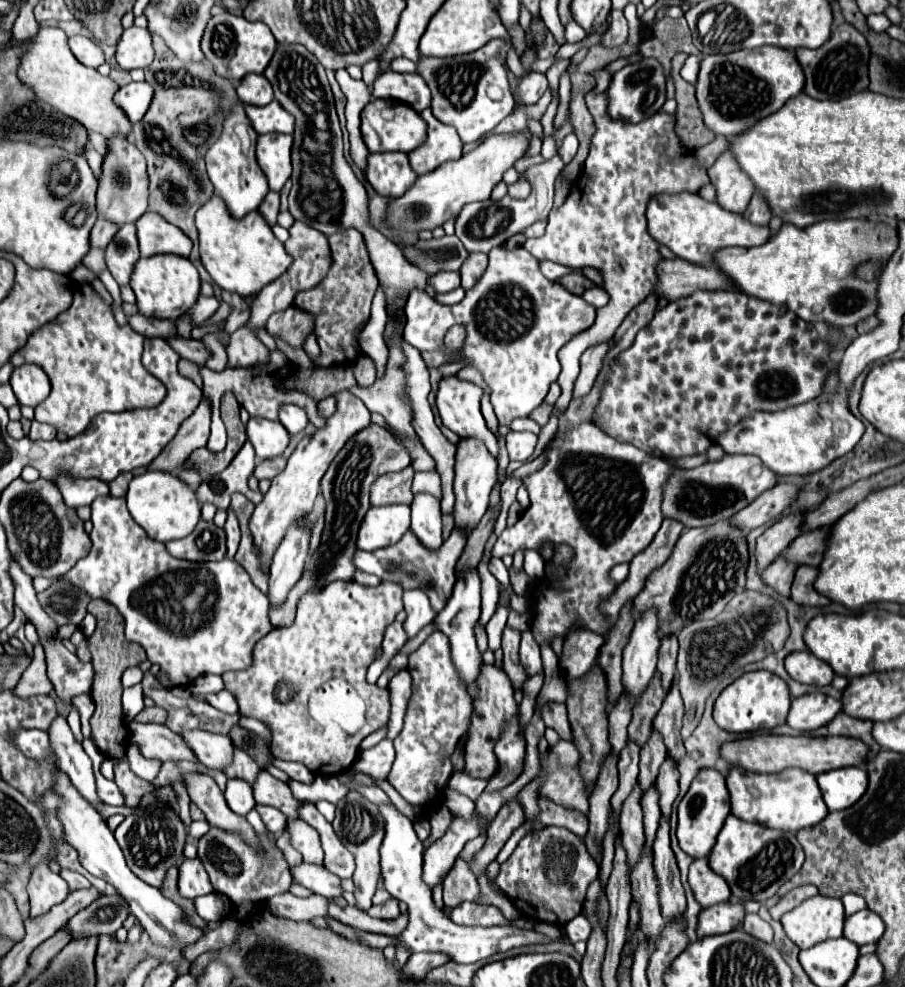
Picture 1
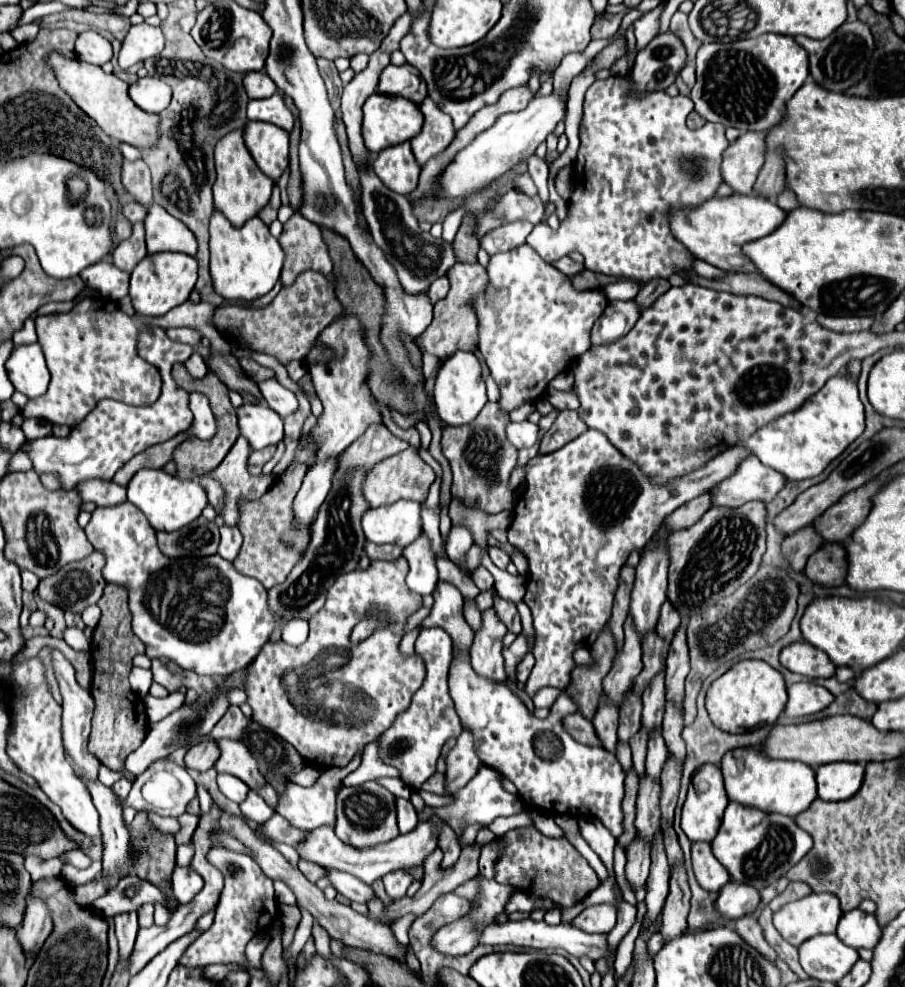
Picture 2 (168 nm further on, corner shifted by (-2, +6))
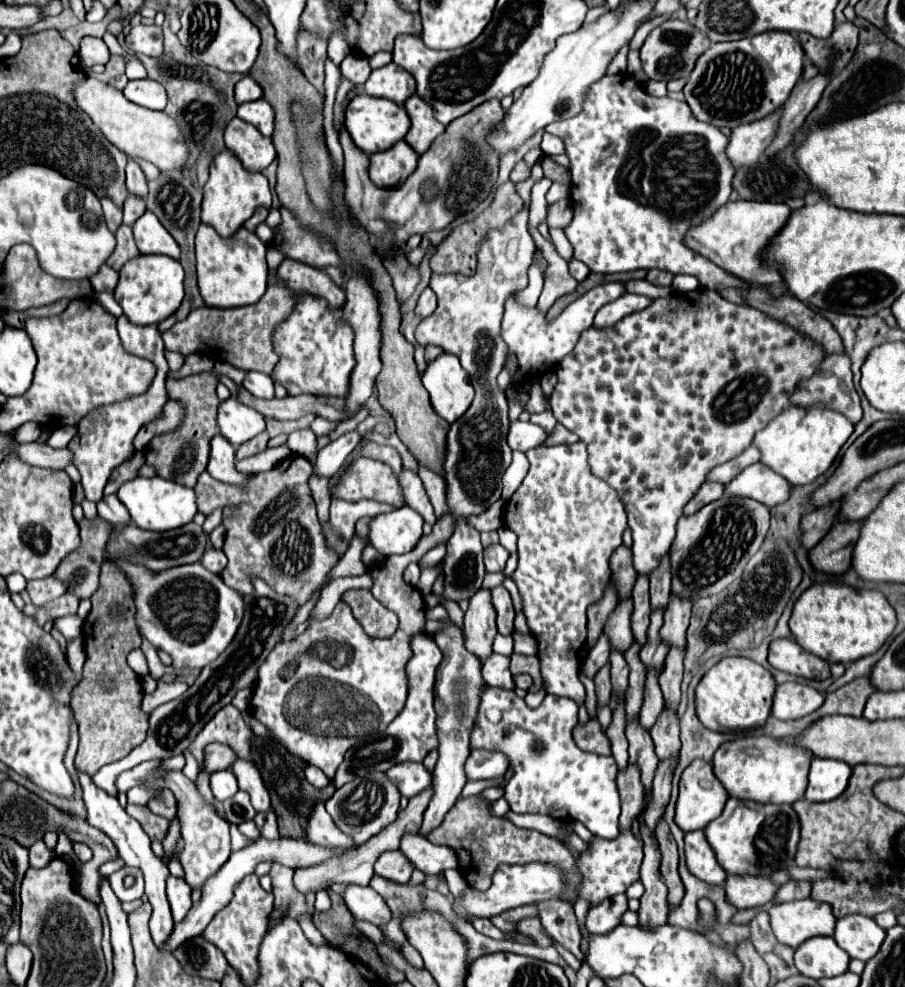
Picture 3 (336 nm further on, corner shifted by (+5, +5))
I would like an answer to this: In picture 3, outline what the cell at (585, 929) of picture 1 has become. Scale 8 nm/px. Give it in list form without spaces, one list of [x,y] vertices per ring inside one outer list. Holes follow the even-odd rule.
[[[615,895],[613,899],[605,899],[605,903],[589,909],[587,929],[593,935],[605,935],[621,923],[621,917],[627,909],[629,909],[627,895]]]

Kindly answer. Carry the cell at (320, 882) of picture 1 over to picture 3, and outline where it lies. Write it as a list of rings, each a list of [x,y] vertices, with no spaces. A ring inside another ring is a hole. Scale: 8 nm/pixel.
[[[349,885],[347,891],[343,893],[343,899],[349,907],[349,911],[355,915],[359,921],[369,921],[377,927],[387,925],[391,921],[391,911],[383,897],[373,891],[371,887],[359,887],[359,885]]]

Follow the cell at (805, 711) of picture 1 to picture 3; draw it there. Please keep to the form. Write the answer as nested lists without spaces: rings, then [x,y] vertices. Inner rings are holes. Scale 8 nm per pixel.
[[[781,683],[775,689],[771,715],[781,721],[801,719],[819,709],[821,703],[823,695],[817,689],[801,683]]]

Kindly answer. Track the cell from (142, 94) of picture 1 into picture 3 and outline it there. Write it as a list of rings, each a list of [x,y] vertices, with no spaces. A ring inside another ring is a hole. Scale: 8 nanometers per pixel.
[[[141,79],[141,81],[129,81],[123,89],[125,97],[141,107],[163,111],[167,105],[167,91],[161,83],[153,79]]]

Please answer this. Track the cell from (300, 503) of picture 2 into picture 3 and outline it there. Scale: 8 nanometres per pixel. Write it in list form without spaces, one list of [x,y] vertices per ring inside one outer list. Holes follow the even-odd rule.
[[[349,431],[341,435],[339,439],[331,441],[327,447],[323,447],[317,455],[317,473],[323,477],[333,477],[339,473],[339,469],[345,465],[345,459],[353,453],[357,443],[361,441],[359,431]]]

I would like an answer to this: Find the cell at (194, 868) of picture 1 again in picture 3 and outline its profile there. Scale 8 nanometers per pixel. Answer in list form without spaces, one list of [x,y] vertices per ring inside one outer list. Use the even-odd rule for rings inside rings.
[[[173,875],[167,877],[167,899],[171,905],[173,921],[179,923],[191,909],[191,887],[185,879],[177,879]]]

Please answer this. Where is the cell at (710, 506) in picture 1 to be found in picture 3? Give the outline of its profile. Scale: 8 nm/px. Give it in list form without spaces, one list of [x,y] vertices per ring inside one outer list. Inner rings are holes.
[[[755,463],[745,467],[729,485],[727,493],[737,497],[751,497],[755,501],[761,501],[767,507],[775,507],[779,503],[785,503],[791,495],[791,485],[775,473],[769,467],[763,467],[763,463]]]

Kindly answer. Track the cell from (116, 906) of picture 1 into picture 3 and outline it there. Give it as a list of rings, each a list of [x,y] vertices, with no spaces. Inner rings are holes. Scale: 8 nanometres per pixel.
[[[135,867],[119,869],[117,873],[111,873],[107,877],[109,881],[115,881],[115,895],[119,901],[135,901],[143,895],[143,875]]]

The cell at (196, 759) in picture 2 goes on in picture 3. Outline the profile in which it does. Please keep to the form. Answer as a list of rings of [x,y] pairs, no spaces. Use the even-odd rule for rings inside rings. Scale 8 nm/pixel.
[[[211,743],[205,747],[205,771],[221,771],[229,769],[237,759],[237,753],[225,743]]]

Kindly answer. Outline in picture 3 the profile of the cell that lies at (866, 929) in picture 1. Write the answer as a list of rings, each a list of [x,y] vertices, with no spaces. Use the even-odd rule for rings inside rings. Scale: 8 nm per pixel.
[[[847,915],[837,921],[833,939],[837,945],[849,953],[851,959],[869,961],[877,955],[883,939],[885,929],[881,929],[873,919],[863,915]]]

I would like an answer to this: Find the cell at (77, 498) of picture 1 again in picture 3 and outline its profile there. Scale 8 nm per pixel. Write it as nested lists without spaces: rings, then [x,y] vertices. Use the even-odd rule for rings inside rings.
[[[107,495],[97,503],[97,511],[99,517],[103,517],[105,521],[109,521],[111,525],[127,525],[131,523],[129,511],[125,509],[125,505],[117,499],[117,495]]]

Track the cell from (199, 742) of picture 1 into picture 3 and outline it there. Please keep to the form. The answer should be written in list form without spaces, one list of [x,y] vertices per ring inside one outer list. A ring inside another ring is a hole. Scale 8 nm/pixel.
[[[237,759],[237,763],[233,763],[231,771],[237,775],[239,789],[243,789],[243,791],[247,791],[251,795],[251,801],[253,801],[255,811],[259,811],[259,813],[261,811],[269,811],[271,809],[269,791],[263,785],[263,779],[261,779],[259,769],[253,763],[249,763],[249,761]]]

